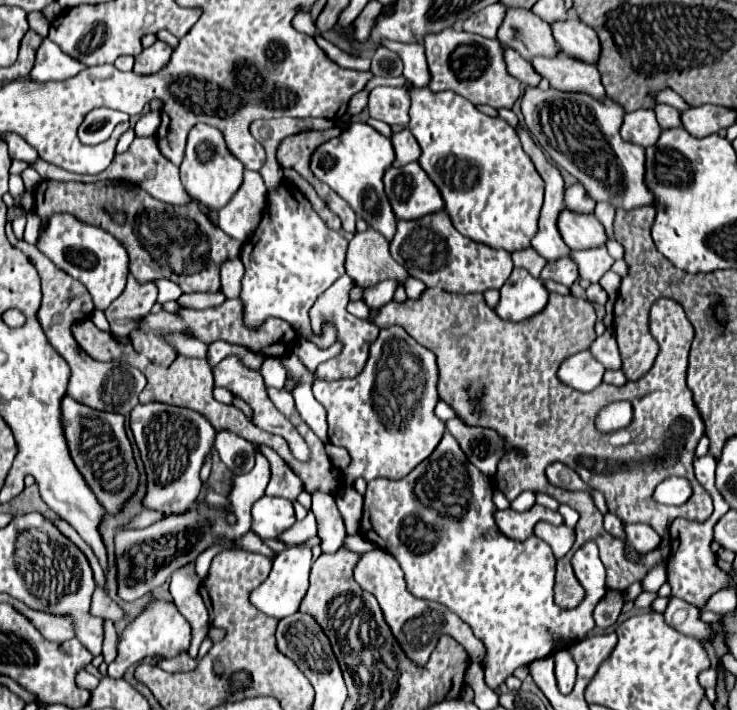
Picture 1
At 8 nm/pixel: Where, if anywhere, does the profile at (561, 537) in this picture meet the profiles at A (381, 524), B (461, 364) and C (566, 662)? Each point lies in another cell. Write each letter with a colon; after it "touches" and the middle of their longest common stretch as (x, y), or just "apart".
A: touches (546, 543)
B: touches (573, 543)
C: apart

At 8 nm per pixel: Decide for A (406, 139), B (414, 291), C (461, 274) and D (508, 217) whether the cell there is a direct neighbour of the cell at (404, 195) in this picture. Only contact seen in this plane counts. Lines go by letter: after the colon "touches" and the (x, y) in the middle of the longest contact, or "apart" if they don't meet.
A: touches (404, 165)
B: apart
C: touches (422, 216)
D: touches (433, 182)

